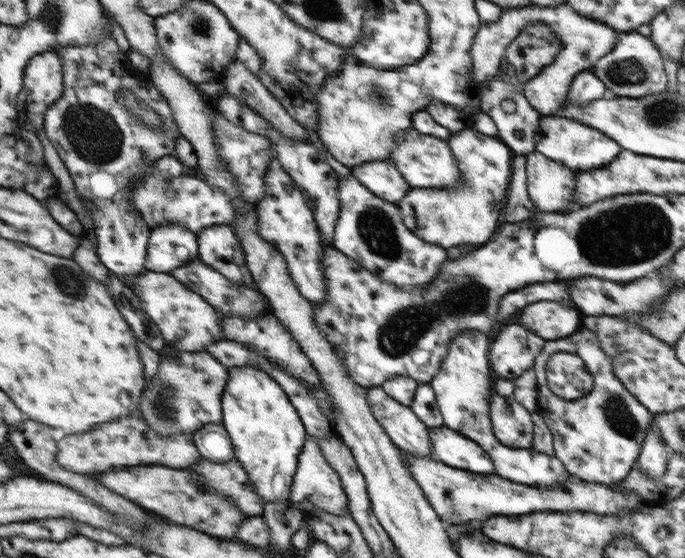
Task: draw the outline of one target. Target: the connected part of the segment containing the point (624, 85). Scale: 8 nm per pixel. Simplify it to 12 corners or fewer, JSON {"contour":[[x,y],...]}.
{"contour":[[637,30],[620,33],[592,71],[609,96],[668,89],[663,55]]}

